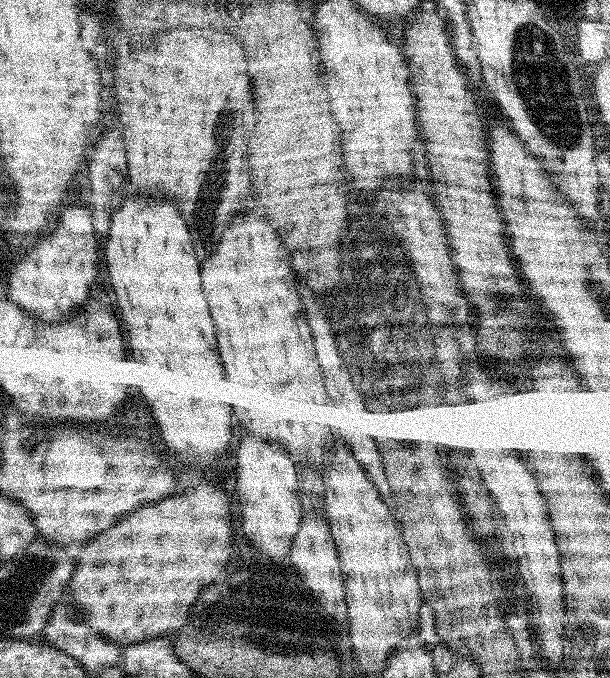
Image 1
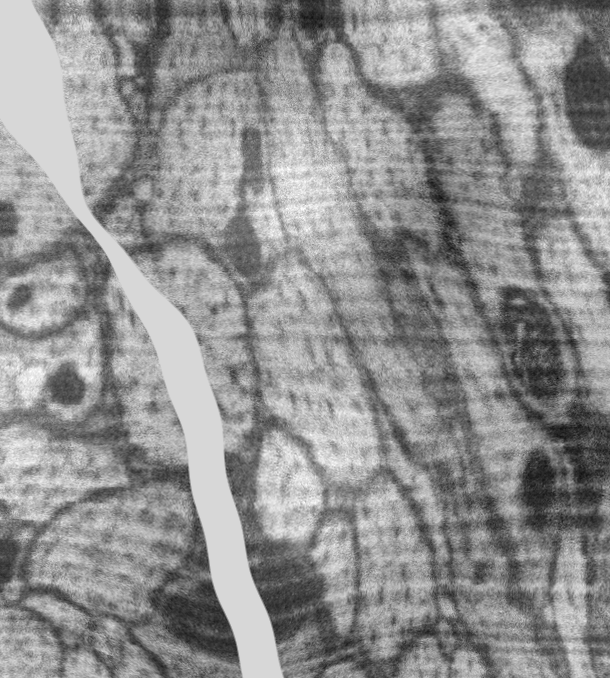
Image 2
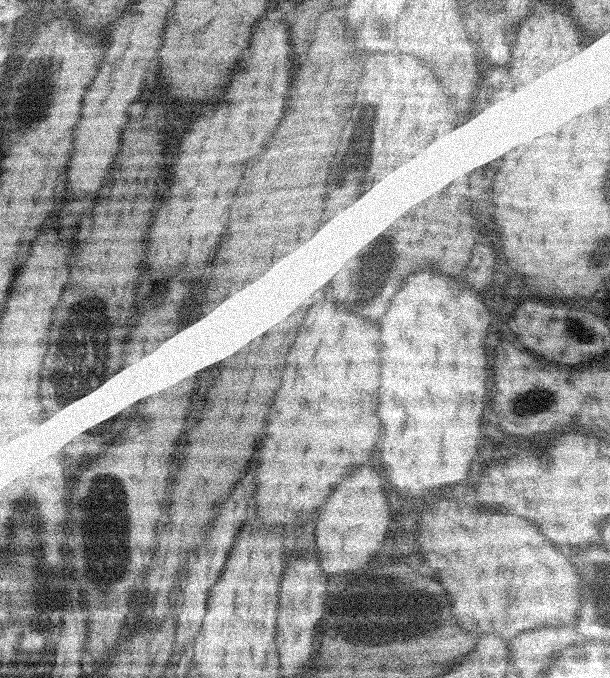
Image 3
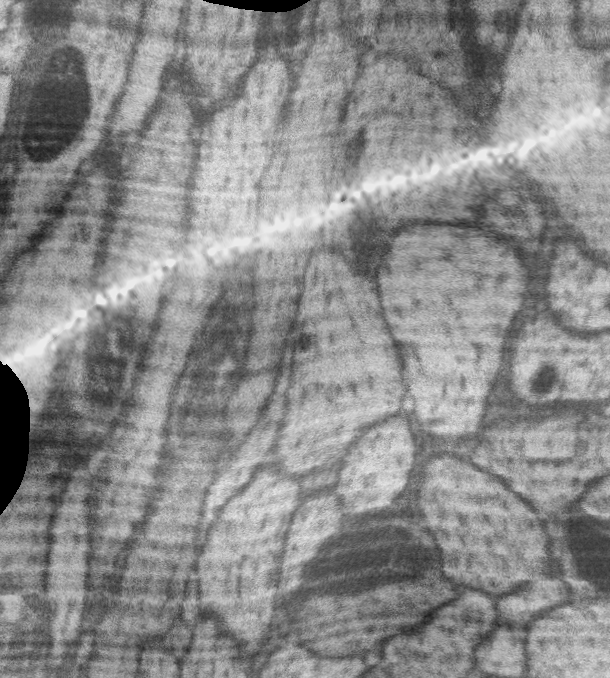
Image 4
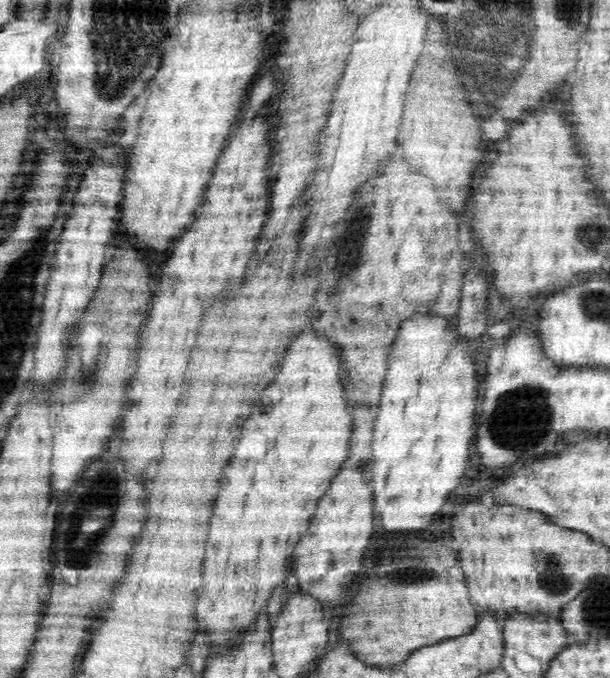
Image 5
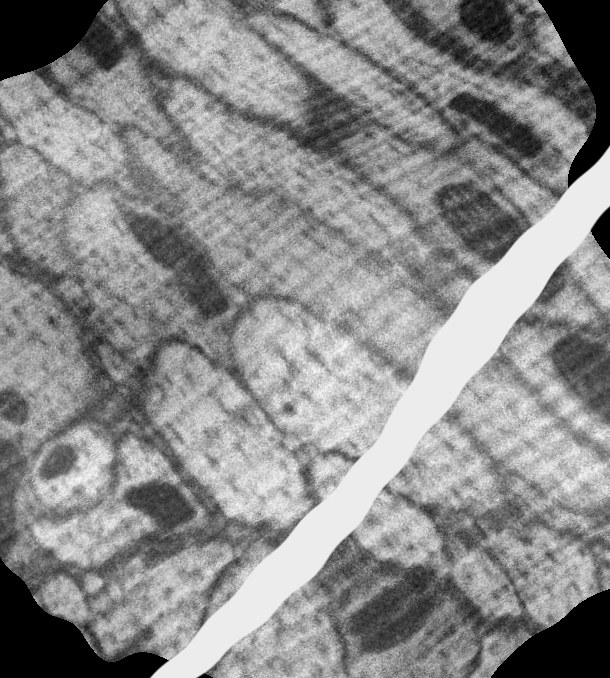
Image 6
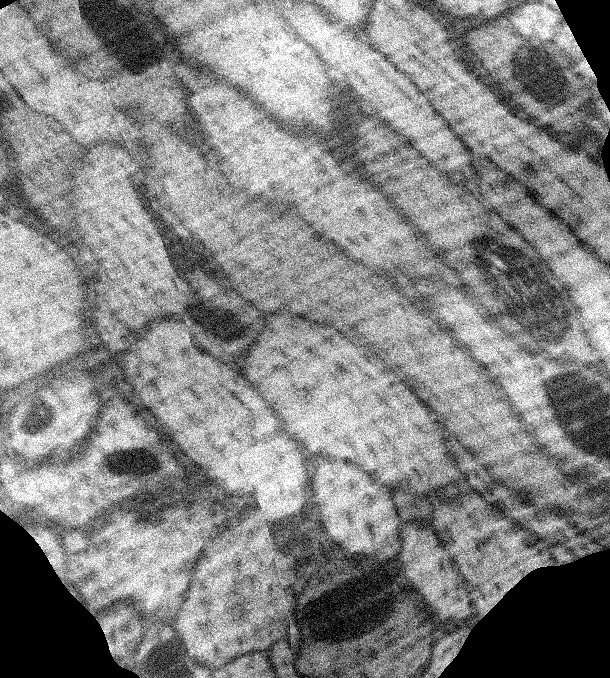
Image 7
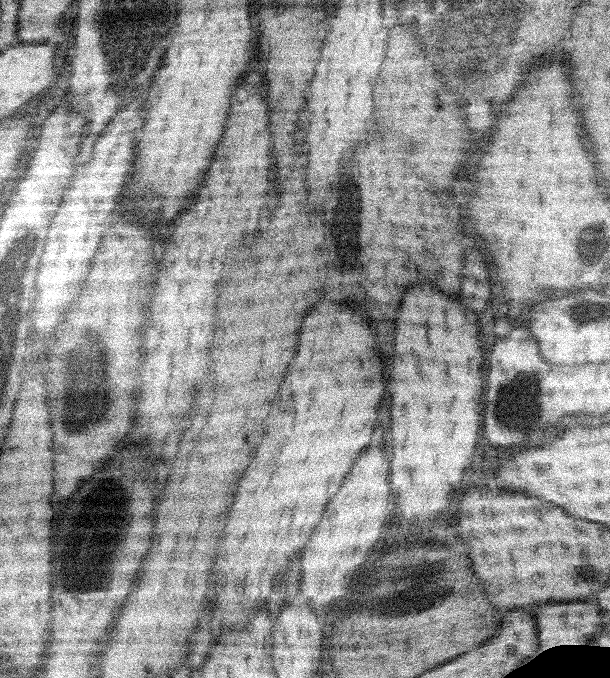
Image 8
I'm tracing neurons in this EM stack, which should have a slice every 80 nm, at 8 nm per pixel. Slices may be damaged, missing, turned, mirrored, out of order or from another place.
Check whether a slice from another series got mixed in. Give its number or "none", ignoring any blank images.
none

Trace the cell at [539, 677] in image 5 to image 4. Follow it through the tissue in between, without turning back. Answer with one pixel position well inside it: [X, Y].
[518, 611]

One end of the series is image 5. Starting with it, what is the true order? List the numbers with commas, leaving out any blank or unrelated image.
5, 8, 6, 7, 3, 2, 4, 1

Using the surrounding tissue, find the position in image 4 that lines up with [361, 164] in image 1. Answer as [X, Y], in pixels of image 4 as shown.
[245, 218]

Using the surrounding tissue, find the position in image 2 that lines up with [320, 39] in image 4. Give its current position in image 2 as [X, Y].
[287, 27]

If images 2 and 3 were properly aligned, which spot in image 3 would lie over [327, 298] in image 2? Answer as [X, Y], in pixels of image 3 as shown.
[300, 332]

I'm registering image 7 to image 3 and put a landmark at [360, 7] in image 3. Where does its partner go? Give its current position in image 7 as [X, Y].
[81, 87]

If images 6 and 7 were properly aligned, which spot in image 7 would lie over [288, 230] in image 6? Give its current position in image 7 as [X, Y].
[321, 266]

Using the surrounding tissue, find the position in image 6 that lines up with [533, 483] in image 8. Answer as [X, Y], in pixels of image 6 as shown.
[204, 583]

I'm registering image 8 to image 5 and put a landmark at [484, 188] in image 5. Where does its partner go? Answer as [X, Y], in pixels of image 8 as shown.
[475, 191]

